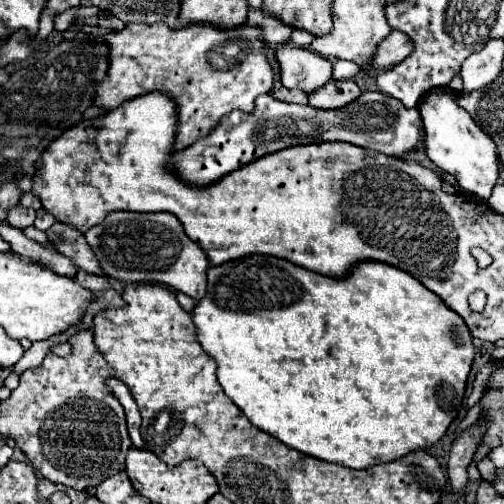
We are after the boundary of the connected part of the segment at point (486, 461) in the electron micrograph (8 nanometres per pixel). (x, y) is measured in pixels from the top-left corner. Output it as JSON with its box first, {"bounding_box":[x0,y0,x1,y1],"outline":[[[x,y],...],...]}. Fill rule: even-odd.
{"bounding_box":[475,455,497,483],"outline":[[[485,455],[481,461],[475,461],[475,463],[477,463],[477,469],[481,471],[481,477],[483,477],[487,483],[491,483],[491,481],[495,479],[495,473],[497,473],[497,467],[493,465],[491,457]]]}

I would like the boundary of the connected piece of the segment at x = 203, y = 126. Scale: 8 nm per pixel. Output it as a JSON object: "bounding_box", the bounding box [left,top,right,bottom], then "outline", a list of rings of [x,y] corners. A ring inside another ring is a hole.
{"bounding_box":[95,23,273,151],"outline":[[[129,23],[123,31],[105,35],[105,41],[111,45],[111,63],[107,79],[97,87],[95,103],[109,111],[131,97],[149,91],[167,91],[179,105],[179,127],[175,137],[175,149],[179,151],[211,133],[211,129],[219,125],[221,117],[231,111],[255,109],[255,99],[273,89],[273,67],[267,59],[269,47],[261,37],[263,29],[249,23],[233,29],[219,29],[211,23],[191,23],[183,29],[171,29],[163,23]],[[215,43],[225,43],[221,47],[223,59],[227,59],[227,63],[221,65],[225,69],[213,67],[211,49]],[[233,43],[237,45],[233,49],[241,51],[235,57],[229,57],[229,51],[225,49]]]}

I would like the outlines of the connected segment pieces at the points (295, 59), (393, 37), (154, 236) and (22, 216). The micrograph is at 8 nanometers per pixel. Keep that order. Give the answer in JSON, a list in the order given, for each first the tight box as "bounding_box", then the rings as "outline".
[{"bounding_box":[277,45,331,93],"outline":[[[283,45],[277,49],[277,61],[281,65],[281,83],[287,89],[313,93],[331,81],[331,61],[319,53]]]},{"bounding_box":[373,31,411,69],"outline":[[[391,31],[387,39],[383,39],[377,47],[377,53],[373,57],[375,69],[391,69],[399,61],[407,59],[411,53],[411,39],[405,33]]]},{"bounding_box":[85,211,209,301],"outline":[[[113,211],[101,225],[91,227],[85,239],[99,257],[105,273],[123,283],[165,283],[195,301],[207,291],[209,259],[203,249],[185,235],[181,221],[171,213]]]},{"bounding_box":[7,207,35,229],"outline":[[[13,207],[7,215],[7,223],[15,225],[17,229],[25,229],[29,225],[33,225],[35,221],[35,209],[21,209],[21,207]]]}]

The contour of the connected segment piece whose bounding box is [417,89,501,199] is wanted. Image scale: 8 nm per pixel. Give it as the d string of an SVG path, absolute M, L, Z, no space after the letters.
M435 89L427 97L423 97L423 101L419 101L417 107L423 117L423 131L425 131L423 145L425 145L427 157L439 169L453 175L465 193L473 193L487 199L501 173L499 153L491 137L487 137L475 125L473 117L465 109L459 109L457 93L453 91Z

